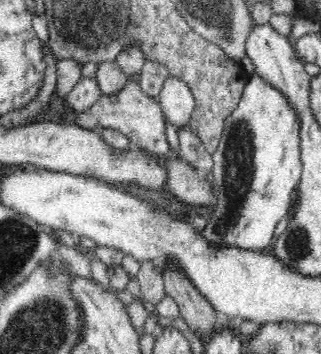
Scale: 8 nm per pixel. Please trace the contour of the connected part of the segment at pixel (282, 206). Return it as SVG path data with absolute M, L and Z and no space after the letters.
M251 74L243 94L241 94L241 100L237 104L237 108L231 112L231 116L227 116L225 120L225 128L223 128L223 134L221 134L221 140L217 146L217 150L212 154L213 159L213 171L214 176L213 185L216 188L216 202L215 208L213 208L213 214L211 218L207 220L207 226L203 228L199 233L202 235L211 246L236 246L237 248L244 248L245 250L268 251L269 244L273 240L273 232L275 227L283 219L289 218L292 213L291 206L293 206L293 190L297 189L302 175L302 160L300 159L300 120L295 114L294 108L288 103L288 100L277 89L271 87L269 83L263 81L259 75Z

